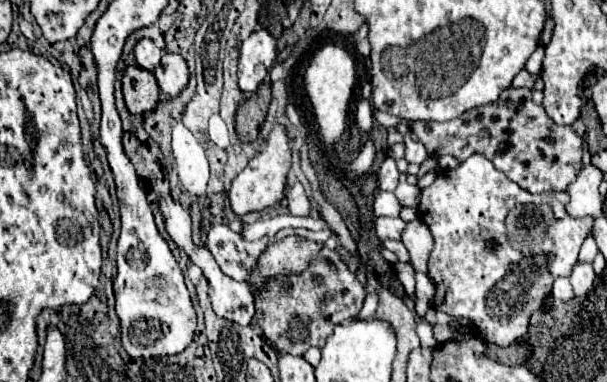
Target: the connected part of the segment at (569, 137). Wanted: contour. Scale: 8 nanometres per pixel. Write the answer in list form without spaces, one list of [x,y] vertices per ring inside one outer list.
[[[508,87],[494,103],[474,107],[444,123],[416,121],[412,131],[426,145],[430,155],[452,155],[458,161],[464,161],[470,155],[480,153],[510,181],[530,193],[566,191],[582,169],[582,137],[570,125],[556,125],[546,115],[544,107],[532,101],[530,89]]]

